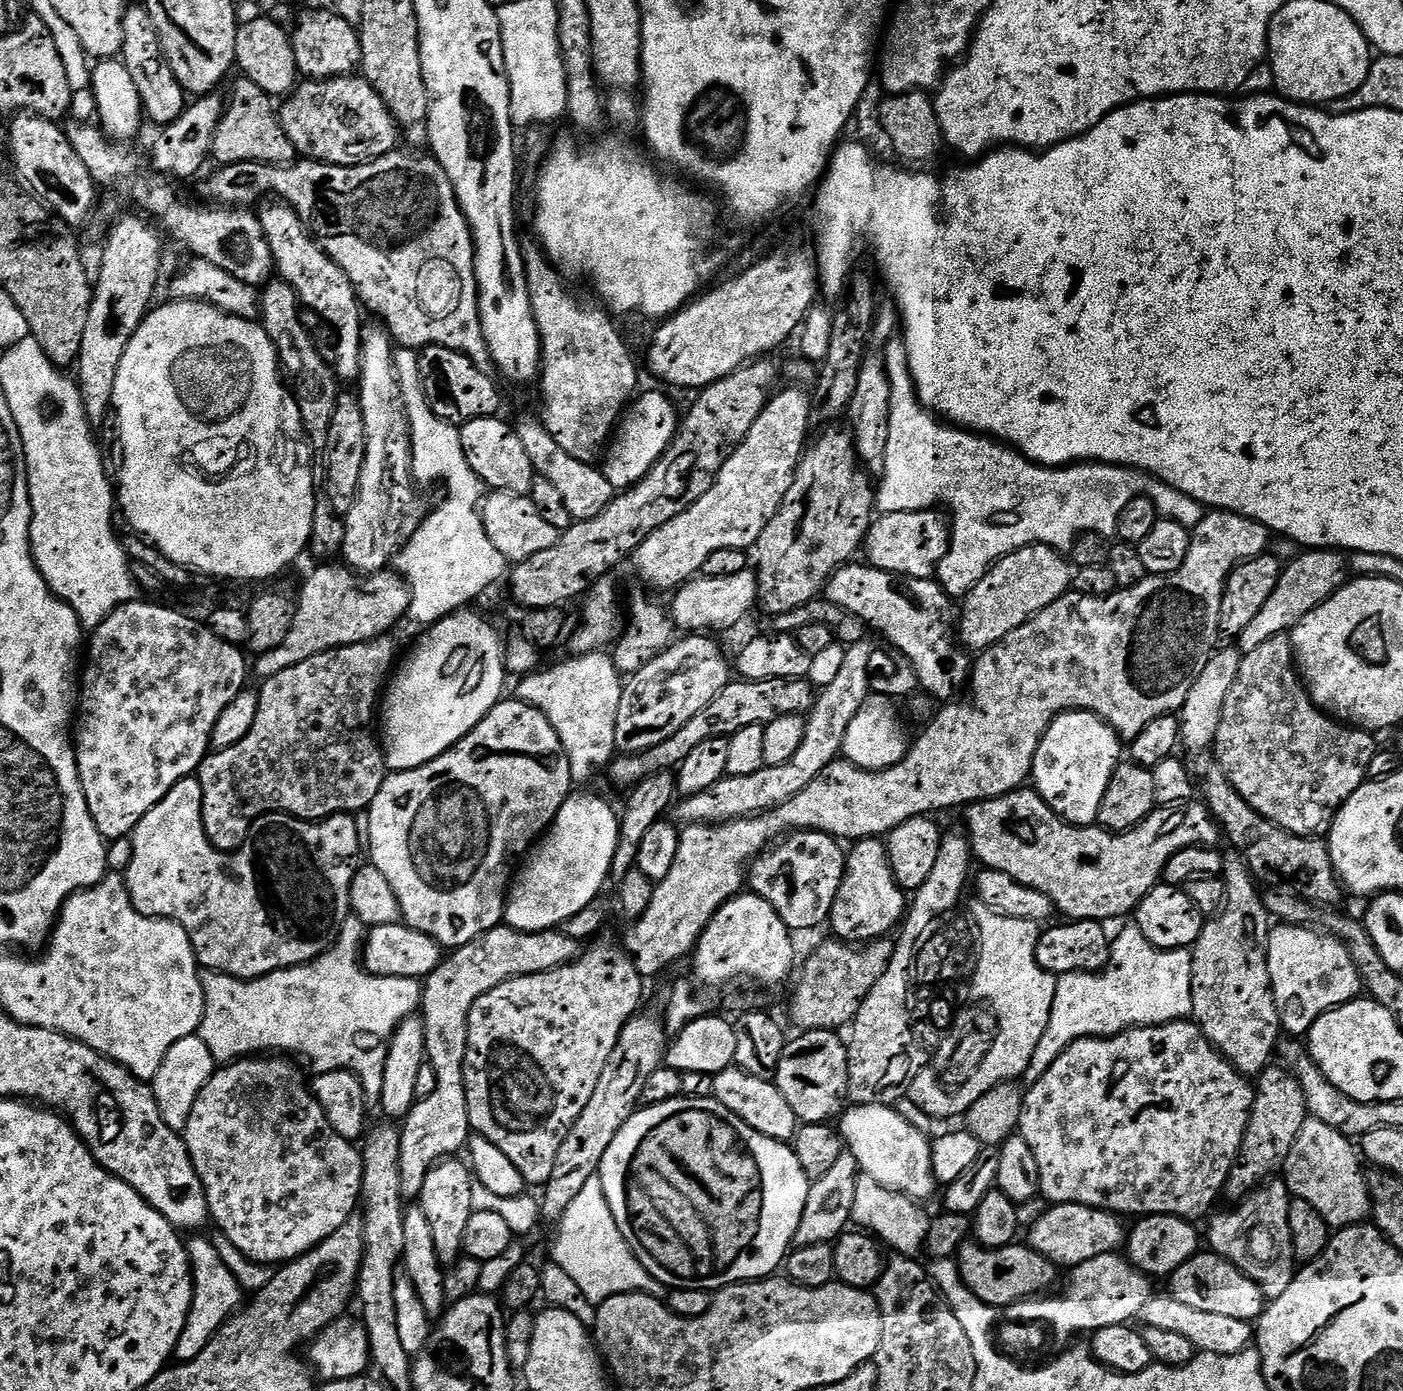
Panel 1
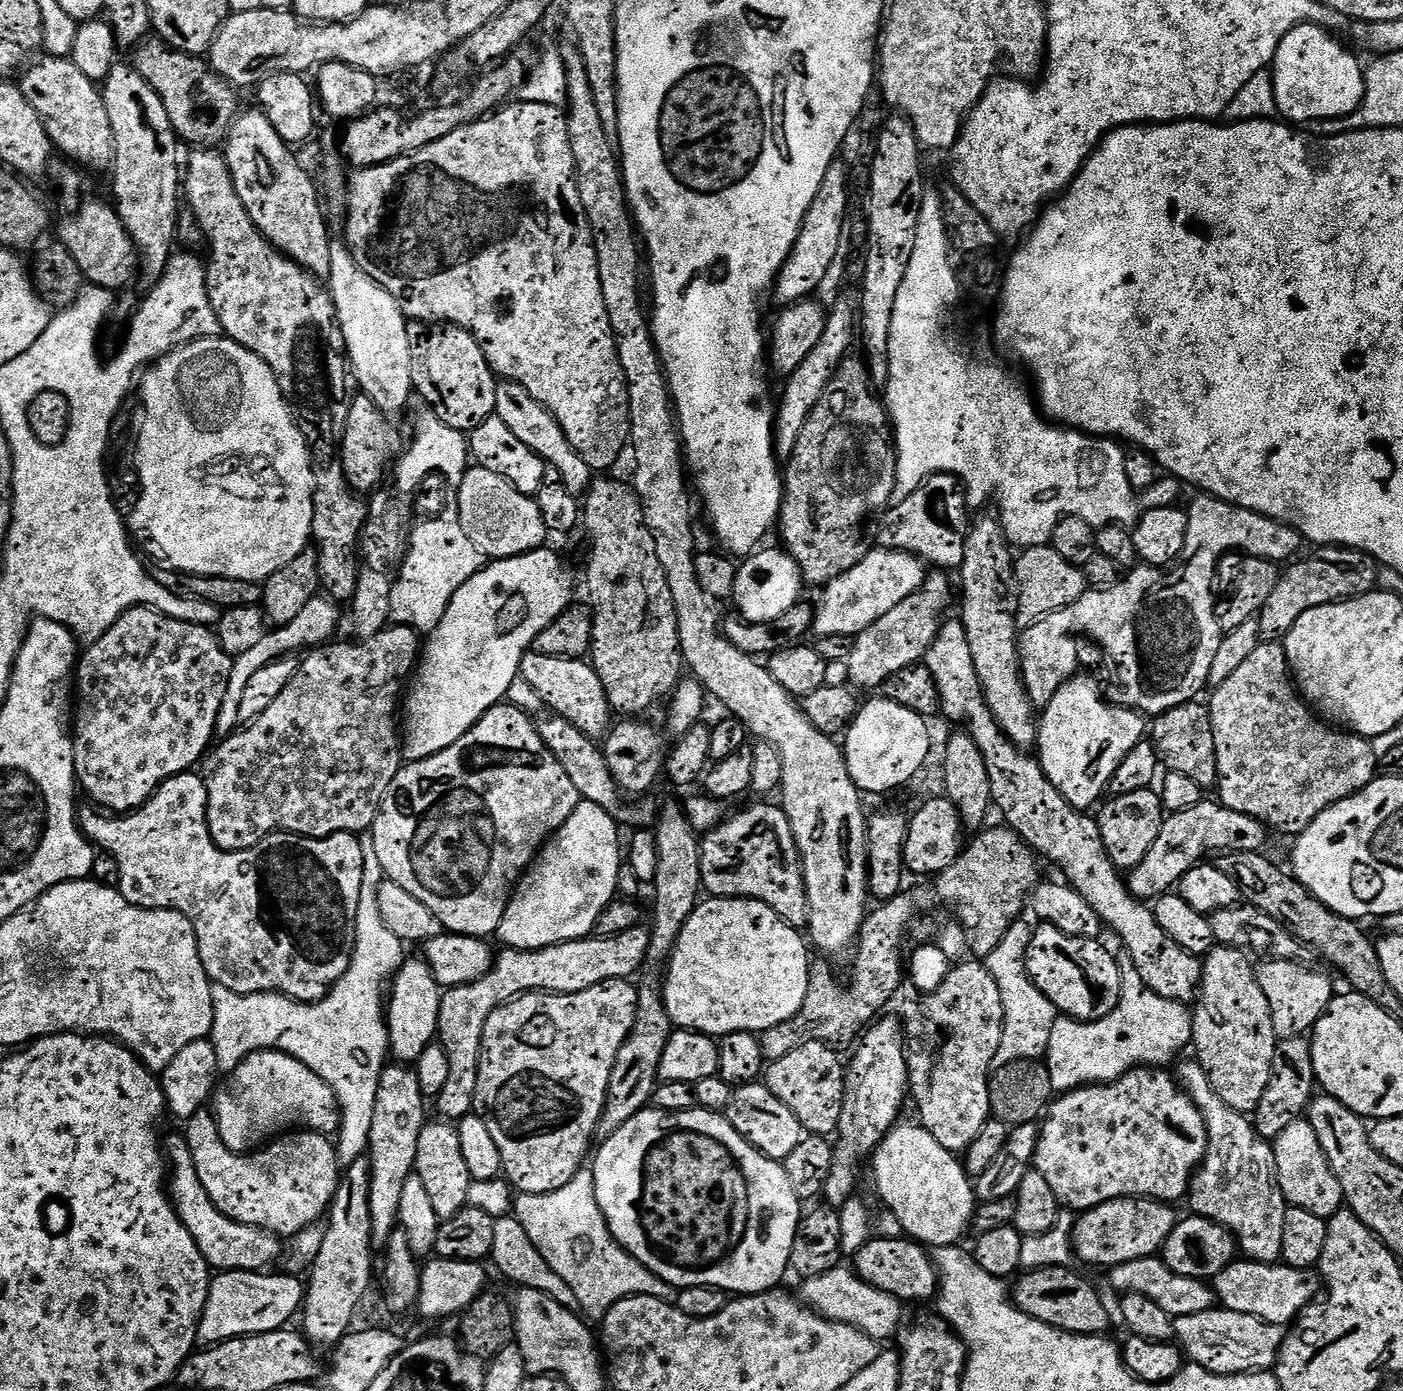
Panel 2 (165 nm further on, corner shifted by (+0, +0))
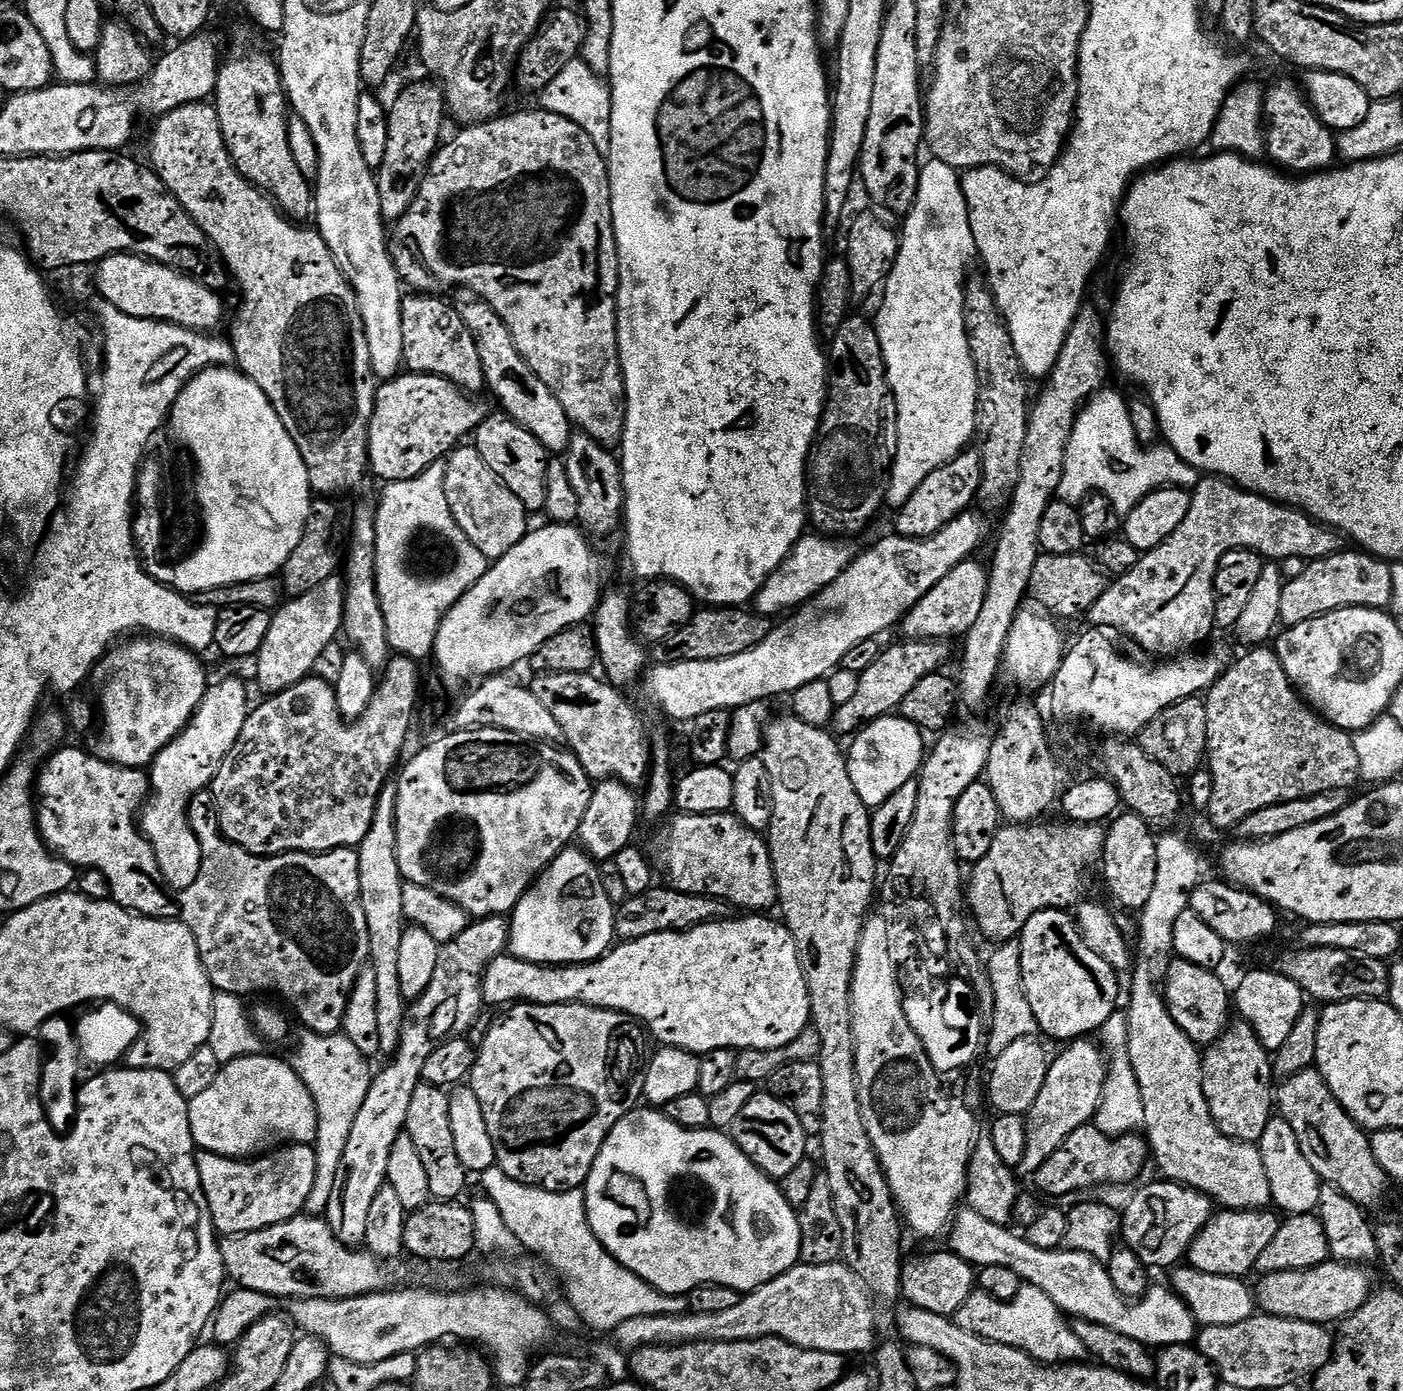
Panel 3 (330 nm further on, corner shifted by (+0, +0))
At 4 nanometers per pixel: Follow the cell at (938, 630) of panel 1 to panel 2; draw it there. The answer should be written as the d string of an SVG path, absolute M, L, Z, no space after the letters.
M958 618L952 620L945 619L940 625L940 633L937 634L935 642L932 644L930 653L930 667L934 674L934 682L938 682L938 694L940 695L939 711L944 712L944 716L950 723L956 724L963 731L968 733L970 738L974 738L974 746L982 750L982 762L986 762L986 774L990 777L990 794L995 811L1000 811L1004 815L1003 823L1007 827L1013 828L1017 834L1028 843L1029 848L1036 853L1037 857L1049 860L1052 864L1057 864L1064 871L1063 879L1072 885L1074 891L1086 902L1090 902L1090 910L1098 914L1101 925L1105 929L1112 928L1112 932L1124 943L1123 951L1134 962L1138 974L1142 974L1142 982L1154 994L1162 998L1188 1002L1197 995L1200 986L1200 974L1202 971L1201 957L1190 954L1158 926L1158 918L1155 911L1145 901L1137 900L1128 891L1128 885L1122 879L1121 873L1110 862L1106 850L1102 846L1102 834L1100 825L1095 815L1087 811L1076 808L1046 778L1046 774L1040 768L1040 761L1035 755L1020 749L998 726L994 714L990 714L990 706L984 697L982 686L978 682L978 670L974 670L974 657L970 654L970 641L966 638L964 624Z

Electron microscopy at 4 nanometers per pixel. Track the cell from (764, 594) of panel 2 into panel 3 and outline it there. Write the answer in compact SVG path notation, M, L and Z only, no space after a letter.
M824 534L801 536L797 544L792 547L791 554L780 563L778 570L774 570L774 574L770 574L770 578L760 588L760 593L756 595L754 601L755 611L762 616L776 618L779 612L789 611L788 613L791 613L793 610L815 601L820 591L832 584L834 578L838 578L838 574L842 574L846 570L846 566L850 566L850 562L856 559L857 549L852 549L848 544L851 543L847 539L829 538Z

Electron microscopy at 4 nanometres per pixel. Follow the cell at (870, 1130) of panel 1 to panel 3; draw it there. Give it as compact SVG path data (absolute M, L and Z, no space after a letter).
M971 1210L957 1211L947 1233L951 1251L977 1269L1005 1267L1012 1270L1025 1285L1042 1290L1057 1304L1061 1312L1076 1320L1101 1324L1126 1338L1134 1338L1145 1346L1159 1350L1168 1344L1192 1344L1198 1335L1198 1325L1186 1302L1171 1287L1149 1287L1145 1296L1129 1302L1114 1290L1110 1274L1103 1263L1088 1253L1039 1248L1023 1235L1015 1236L1011 1227L990 1222Z

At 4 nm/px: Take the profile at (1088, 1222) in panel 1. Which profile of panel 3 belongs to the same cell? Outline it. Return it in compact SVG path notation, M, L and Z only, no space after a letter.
M1163 1182L1136 1188L1132 1201L1122 1209L1123 1247L1134 1250L1149 1269L1171 1269L1188 1255L1188 1247L1198 1238L1206 1222L1214 1214L1214 1201L1188 1184Z

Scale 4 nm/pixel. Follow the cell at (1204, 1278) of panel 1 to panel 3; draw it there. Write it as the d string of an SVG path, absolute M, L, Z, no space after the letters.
M1329 1262L1306 1270L1263 1274L1259 1277L1260 1281L1254 1284L1259 1311L1278 1318L1335 1325L1357 1312L1374 1291L1371 1278L1360 1268L1363 1267L1352 1262Z

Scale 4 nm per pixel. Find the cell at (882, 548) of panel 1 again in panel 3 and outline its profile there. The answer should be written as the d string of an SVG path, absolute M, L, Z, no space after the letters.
M979 451L959 452L950 462L938 466L938 470L934 470L930 474L926 474L926 478L922 478L922 486L918 486L918 490L914 490L914 494L910 494L908 501L895 513L895 531L899 535L910 538L938 534L938 530L942 530L942 526L954 522L954 518L958 518L975 505L972 503L977 503L981 478Z

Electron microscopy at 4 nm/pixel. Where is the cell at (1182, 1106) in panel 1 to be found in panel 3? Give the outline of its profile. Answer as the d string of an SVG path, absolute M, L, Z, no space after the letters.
M1091 1123L1083 1124L1046 1162L1035 1174L1034 1183L1041 1188L1039 1191L1045 1197L1068 1196L1071 1192L1084 1192L1095 1190L1106 1184L1131 1185L1132 1179L1144 1168L1144 1159L1150 1156L1150 1149L1145 1139L1113 1138L1102 1134Z

